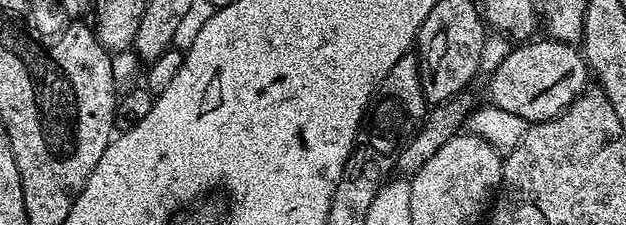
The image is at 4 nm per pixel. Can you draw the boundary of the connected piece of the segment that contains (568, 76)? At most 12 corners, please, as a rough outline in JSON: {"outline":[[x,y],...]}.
{"outline":[[572,44],[513,46],[488,103],[526,125],[553,120],[591,73]]}

